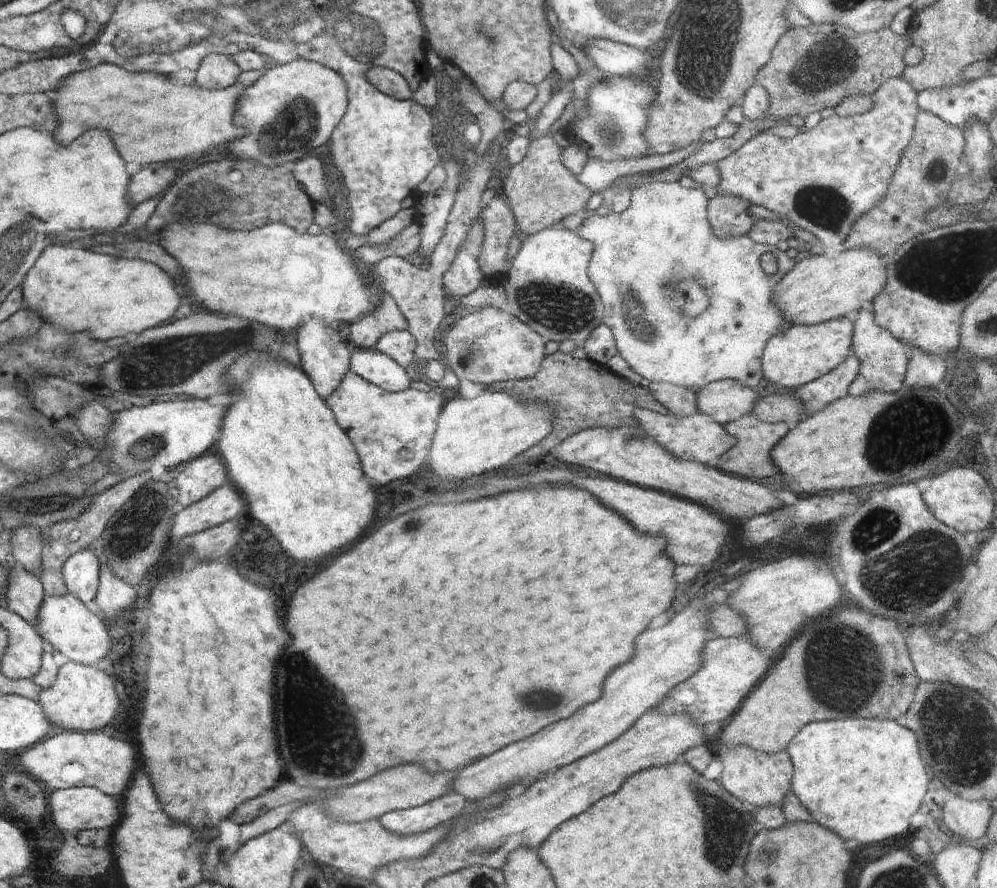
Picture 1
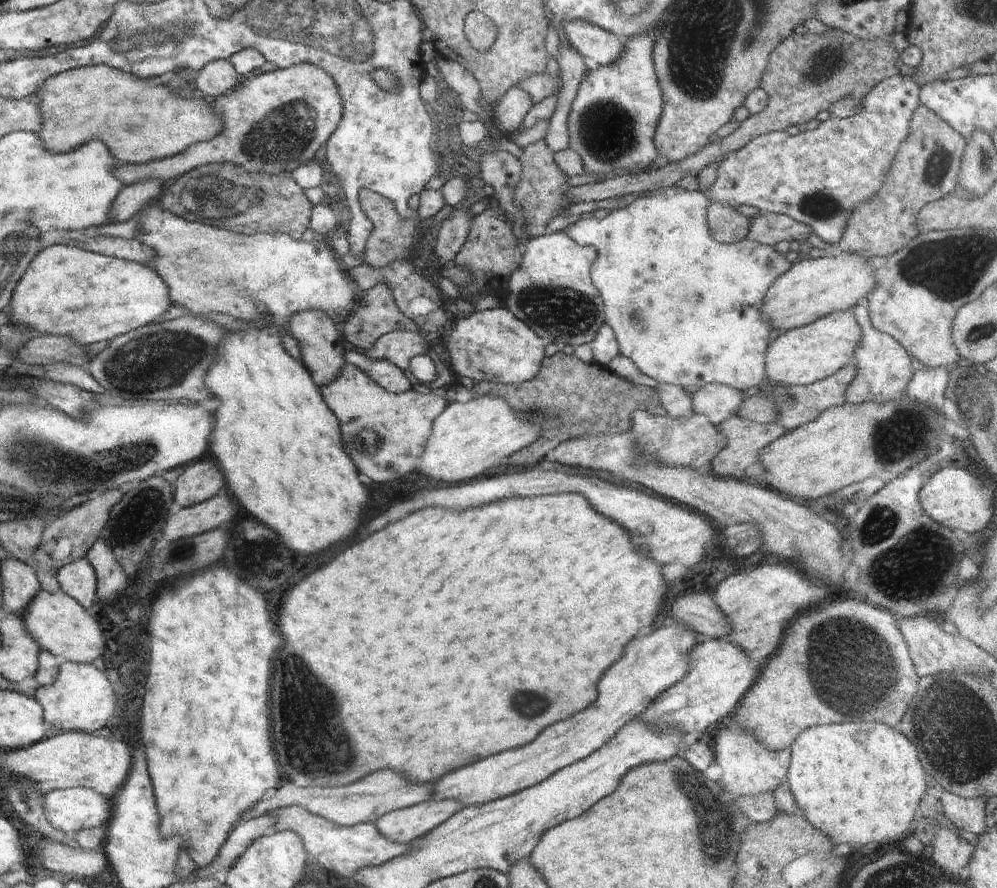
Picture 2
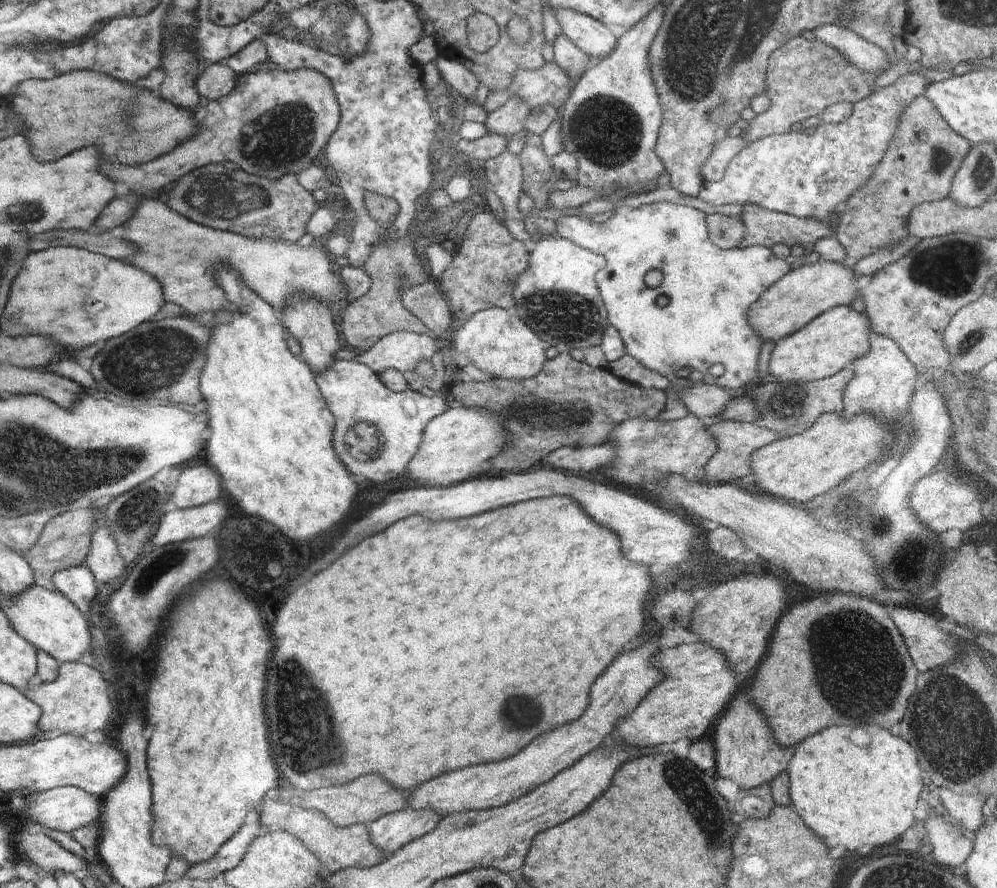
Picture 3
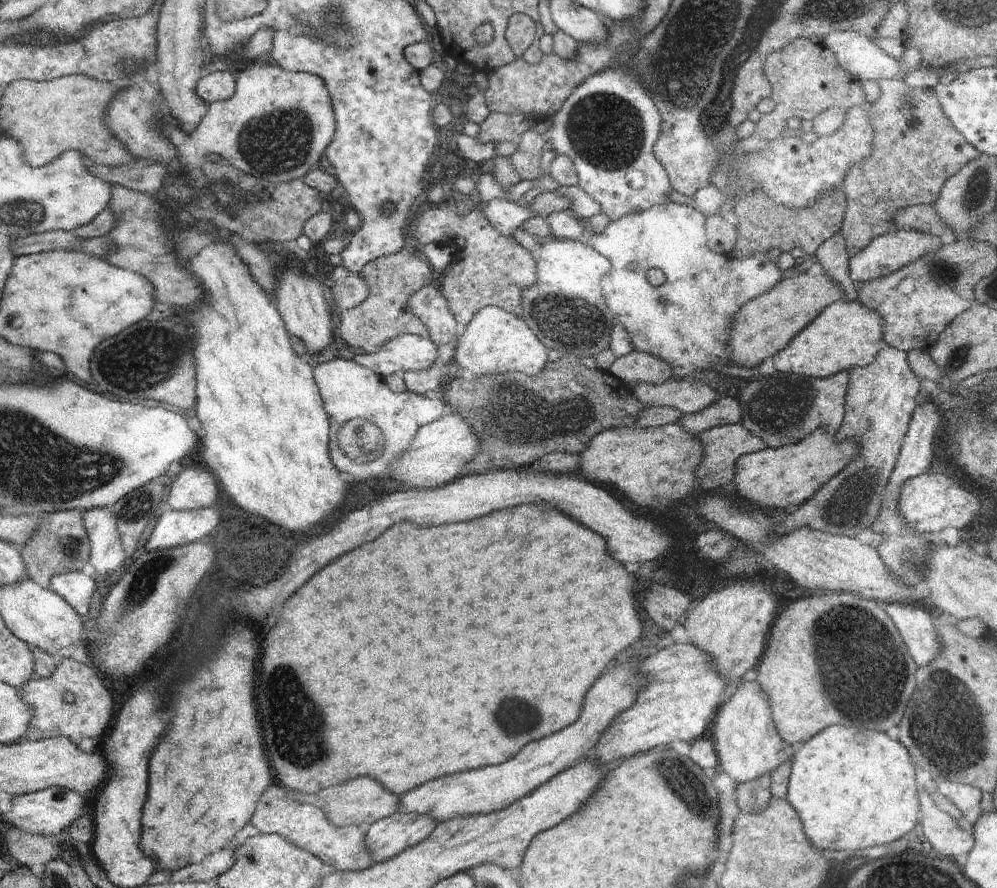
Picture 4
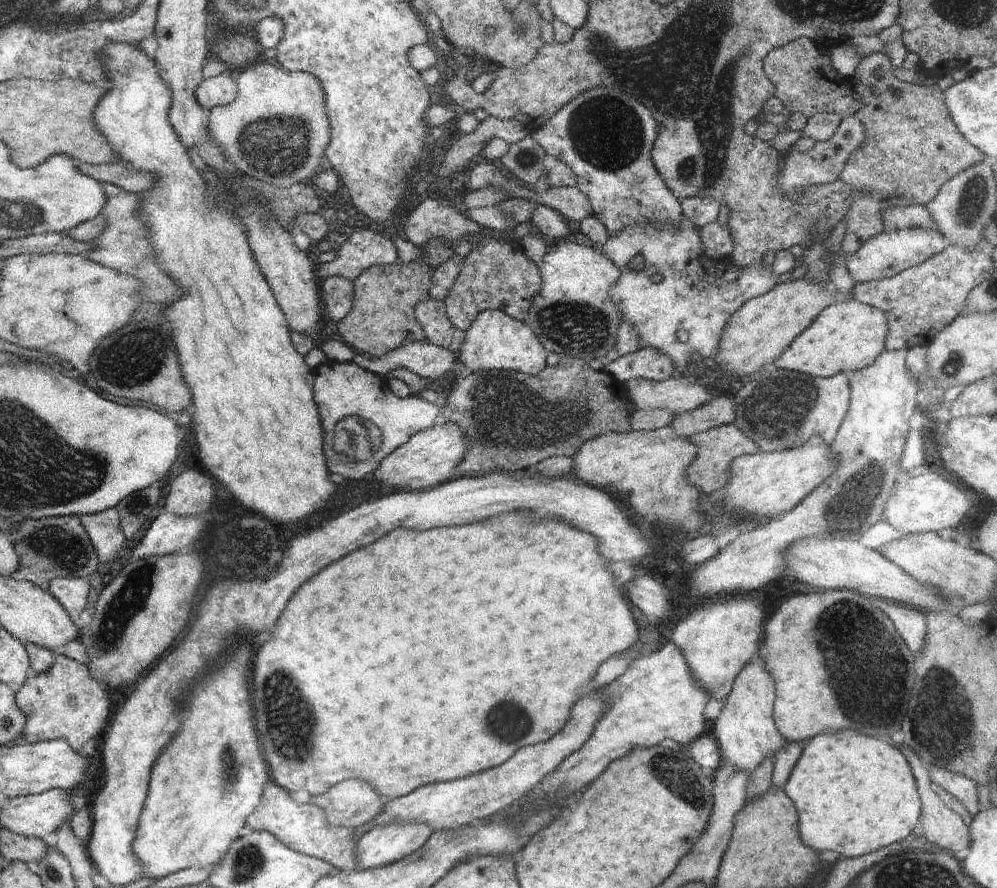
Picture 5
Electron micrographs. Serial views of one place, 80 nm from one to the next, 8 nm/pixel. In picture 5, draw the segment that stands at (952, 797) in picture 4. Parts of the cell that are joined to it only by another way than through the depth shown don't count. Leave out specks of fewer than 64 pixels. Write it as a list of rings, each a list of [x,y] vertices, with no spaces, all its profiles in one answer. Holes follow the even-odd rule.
[[[931,766],[928,768],[929,778],[935,788],[942,787],[952,796],[956,796],[974,818],[978,812],[977,782],[971,778]]]

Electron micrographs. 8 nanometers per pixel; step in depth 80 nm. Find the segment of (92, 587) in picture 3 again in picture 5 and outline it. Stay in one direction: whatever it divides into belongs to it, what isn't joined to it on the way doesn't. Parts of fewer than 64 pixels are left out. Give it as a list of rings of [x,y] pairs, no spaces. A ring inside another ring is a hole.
[[[58,577],[52,580],[48,592],[61,602],[61,605],[75,619],[88,604],[88,590],[90,582],[88,578]]]

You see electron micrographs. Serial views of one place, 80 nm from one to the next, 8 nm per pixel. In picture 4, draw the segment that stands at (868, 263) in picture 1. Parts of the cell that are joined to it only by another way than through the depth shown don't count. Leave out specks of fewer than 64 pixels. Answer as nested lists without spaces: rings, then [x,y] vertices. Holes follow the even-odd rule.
[[[823,269],[802,271],[782,279],[773,290],[742,306],[742,310],[734,318],[734,330],[730,340],[730,352],[734,354],[734,362],[743,368],[758,366],[766,358],[774,356],[778,350],[786,348],[790,340],[809,326],[822,310],[845,298],[844,288],[834,280],[832,274]]]

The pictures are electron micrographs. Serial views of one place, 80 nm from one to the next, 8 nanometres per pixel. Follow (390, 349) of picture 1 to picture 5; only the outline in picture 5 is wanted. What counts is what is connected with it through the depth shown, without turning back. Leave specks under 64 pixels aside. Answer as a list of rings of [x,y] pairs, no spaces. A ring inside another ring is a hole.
[[[410,341],[398,346],[392,352],[386,352],[380,358],[367,358],[356,353],[353,362],[363,370],[386,378],[398,368],[406,368],[421,378],[434,381],[445,373],[459,370],[457,355],[447,347],[431,344],[429,341]]]

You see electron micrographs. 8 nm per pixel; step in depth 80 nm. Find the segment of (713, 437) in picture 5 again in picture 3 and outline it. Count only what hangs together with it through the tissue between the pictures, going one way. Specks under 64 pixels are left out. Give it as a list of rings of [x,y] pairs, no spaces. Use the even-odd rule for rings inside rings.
[[[720,420],[713,422],[708,425],[708,430],[710,430],[710,434],[712,436],[716,436],[716,444],[718,444],[718,450],[716,450],[715,456],[712,456],[710,460],[708,460],[708,464],[706,464],[706,468],[704,471],[704,481],[712,482],[712,484],[717,484],[718,482],[744,482],[747,480],[747,477],[750,476],[750,454],[754,452],[754,450],[758,450],[771,444],[773,441],[776,441],[776,432],[774,430],[768,430],[768,428],[762,428],[762,426],[758,426],[755,423],[744,423],[737,422],[734,420]]]

